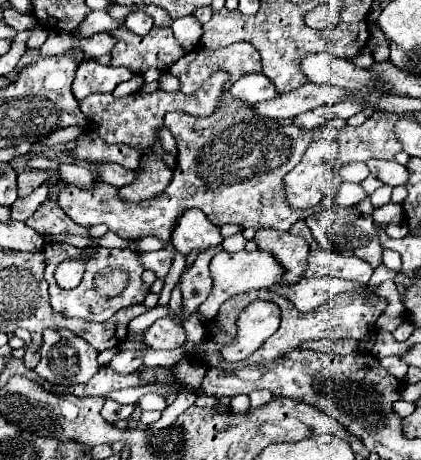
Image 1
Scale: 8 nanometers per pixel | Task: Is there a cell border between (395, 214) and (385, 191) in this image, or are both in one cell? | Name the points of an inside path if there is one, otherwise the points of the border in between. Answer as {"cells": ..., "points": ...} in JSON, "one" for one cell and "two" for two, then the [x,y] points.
{"cells":"two","points":[[374,208],[383,207],[383,205],[391,201]]}

